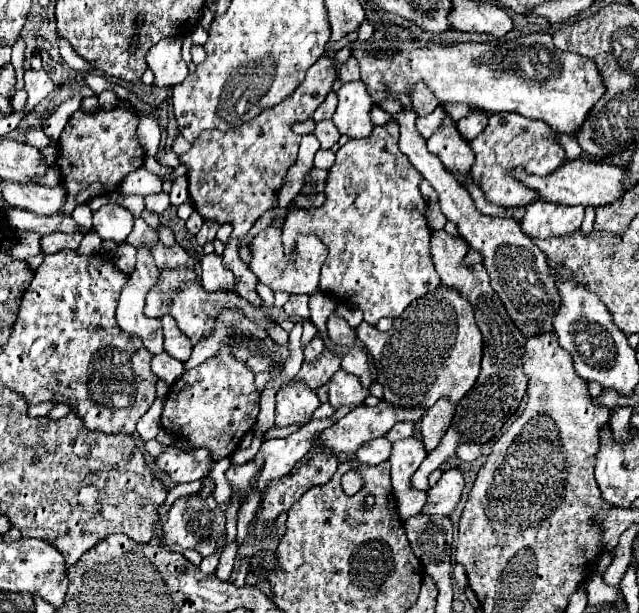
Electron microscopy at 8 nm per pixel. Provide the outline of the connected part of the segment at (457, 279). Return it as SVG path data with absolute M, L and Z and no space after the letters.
M444 230L432 232L430 240L430 254L436 272L440 274L442 284L456 288L462 296L474 304L476 324L484 336L484 358L482 358L482 372L474 384L474 388L458 402L454 420L444 434L442 442L436 450L432 450L426 460L420 464L416 474L412 476L412 488L414 490L428 490L428 476L432 470L436 470L444 460L454 456L454 450L458 444L474 442L474 444L486 444L494 436L500 434L506 420L518 410L522 396L528 388L528 378L522 372L522 356L524 356L524 336L522 332L512 324L512 318L504 312L504 306L498 298L498 294L490 286L488 272L482 264L466 264L464 258L468 254L470 246L460 236L450 236Z

